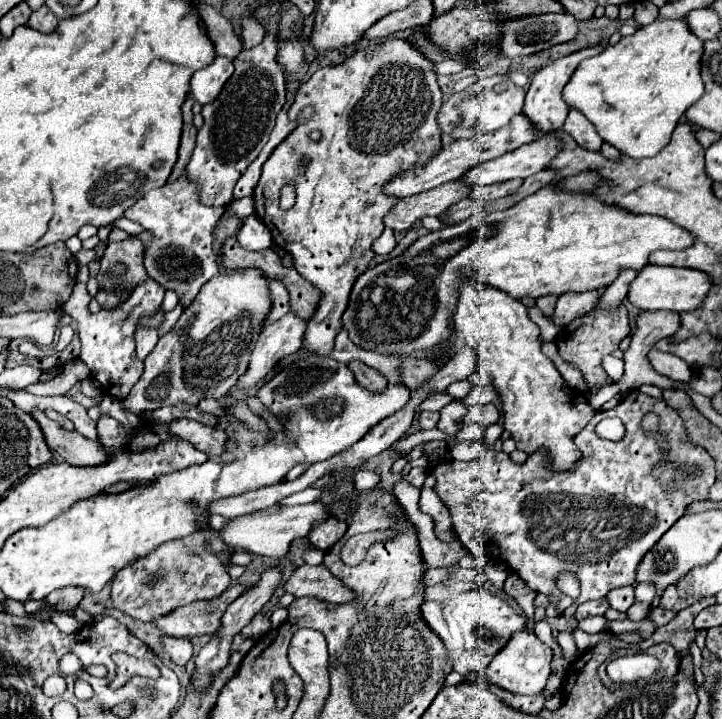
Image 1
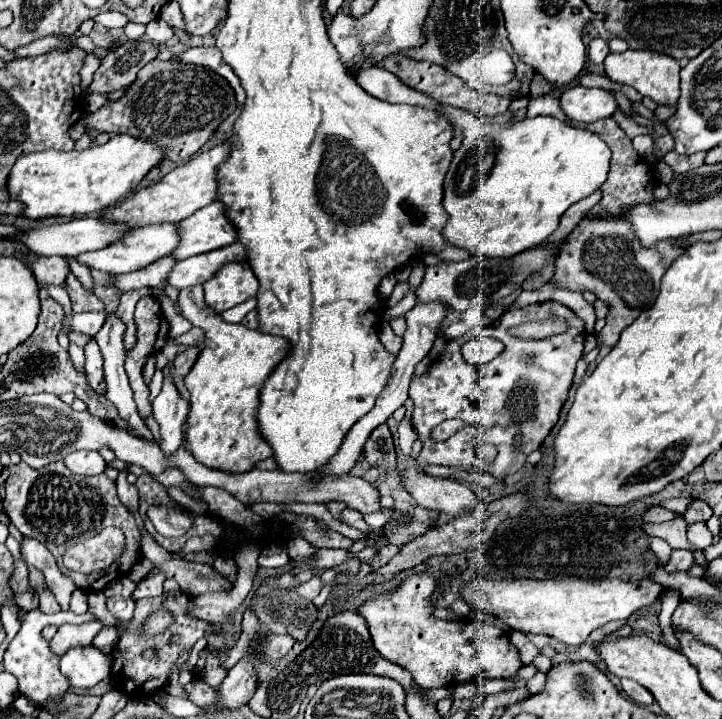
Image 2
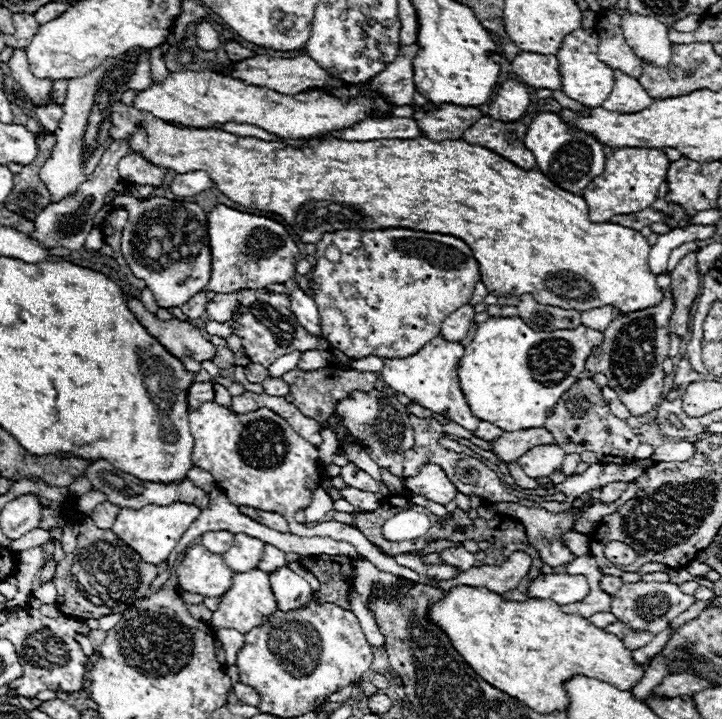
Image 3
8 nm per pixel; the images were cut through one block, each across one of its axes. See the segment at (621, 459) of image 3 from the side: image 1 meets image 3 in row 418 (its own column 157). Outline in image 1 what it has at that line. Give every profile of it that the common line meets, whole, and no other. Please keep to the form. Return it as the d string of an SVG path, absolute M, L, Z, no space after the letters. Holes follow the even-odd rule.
M202 528L186 538L160 544L154 552L150 552L150 556L142 556L142 560L126 564L126 568L122 568L112 580L114 608L140 622L154 622L158 616L166 616L174 608L220 596L230 586L230 576L218 556L204 550L204 540L208 540L214 550L230 550L230 546L218 540L216 530Z

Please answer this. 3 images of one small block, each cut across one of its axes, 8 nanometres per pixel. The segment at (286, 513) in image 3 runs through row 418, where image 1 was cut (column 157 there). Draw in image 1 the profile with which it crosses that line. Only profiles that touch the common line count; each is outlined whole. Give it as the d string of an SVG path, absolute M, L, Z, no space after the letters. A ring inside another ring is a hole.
M184 170L178 180L156 188L154 192L146 192L146 196L142 196L142 200L128 208L124 216L132 222L142 224L144 230L152 232L152 242L144 246L146 274L154 282L162 284L164 290L176 292L182 308L188 308L200 288L218 274L212 240L214 226L222 216L222 208L202 206L198 188Z

